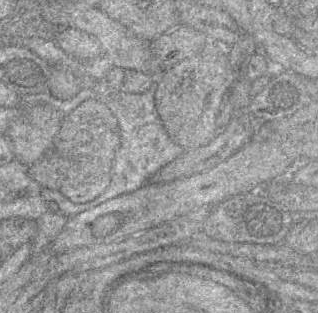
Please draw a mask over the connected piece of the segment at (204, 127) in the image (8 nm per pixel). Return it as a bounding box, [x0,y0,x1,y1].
[154,39,231,150]

